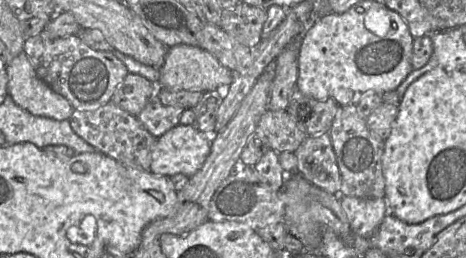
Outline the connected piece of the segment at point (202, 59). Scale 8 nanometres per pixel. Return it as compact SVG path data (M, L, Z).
M187 44L169 47L159 71L159 81L155 85L172 91L218 91L228 87L233 81L233 72L223 66L216 57L199 46Z

